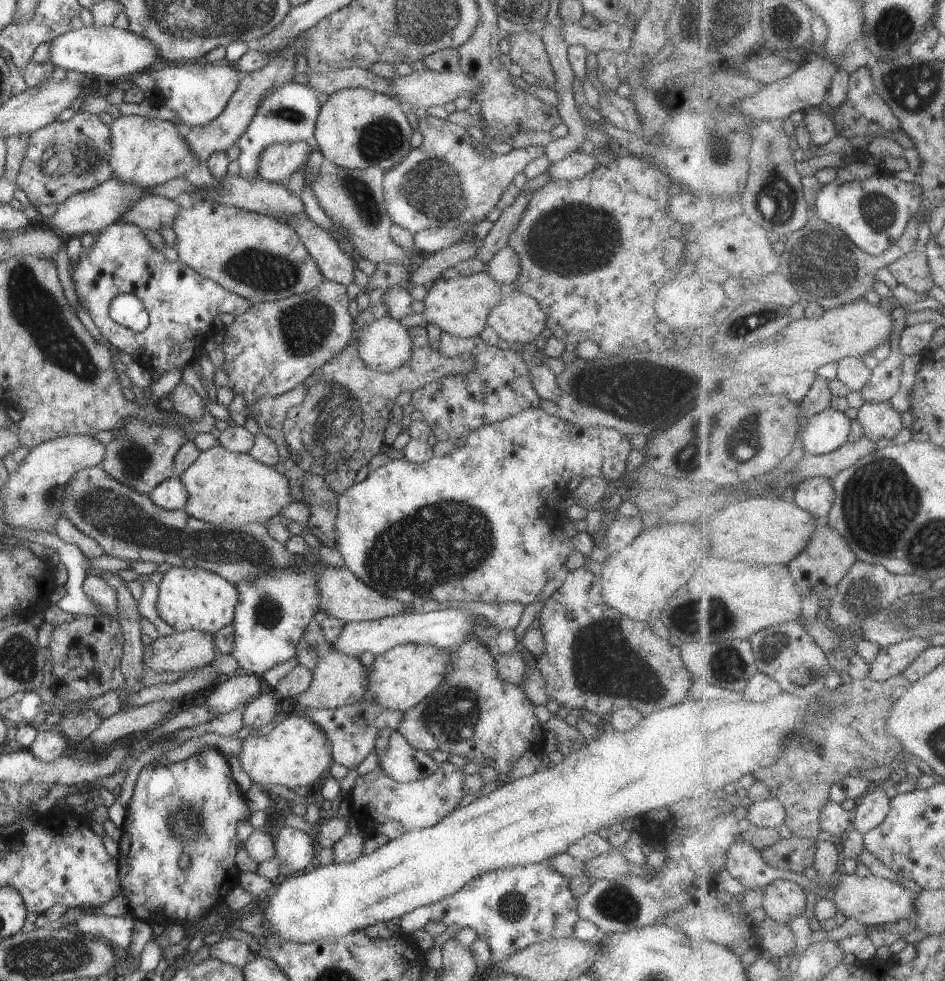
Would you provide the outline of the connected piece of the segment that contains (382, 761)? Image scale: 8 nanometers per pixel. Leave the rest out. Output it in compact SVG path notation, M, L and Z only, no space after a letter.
M393 729L385 752L379 756L378 767L396 782L407 783L431 776L439 768L439 763L427 752L416 750Z

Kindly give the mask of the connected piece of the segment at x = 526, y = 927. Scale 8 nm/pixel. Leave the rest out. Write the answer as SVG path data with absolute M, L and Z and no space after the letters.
M545 861L534 864L513 866L513 868L499 868L493 872L487 872L478 879L477 876L469 883L463 884L457 892L432 904L427 904L407 912L400 917L401 925L399 933L411 937L416 929L421 929L430 921L442 922L451 932L457 932L463 928L473 928L477 938L483 938L489 945L491 953L489 963L499 962L513 952L534 944L535 942L545 942L545 940L555 940L573 935L576 922L581 918L577 914L578 899L574 899L569 890L569 878L561 876L559 872L551 870Z

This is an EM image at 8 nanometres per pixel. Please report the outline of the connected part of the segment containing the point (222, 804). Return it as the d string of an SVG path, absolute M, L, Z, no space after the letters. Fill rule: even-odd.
M203 747L197 750L193 756L185 758L181 762L147 765L139 772L135 787L133 788L133 794L131 794L131 800L129 800L129 804L125 807L125 816L121 826L122 835L118 842L119 859L117 861L120 892L126 899L127 913L131 914L137 921L144 921L156 929L168 924L199 921L214 906L222 904L226 893L237 885L237 876L239 876L240 871L237 867L237 862L235 862L235 854L237 854L237 847L240 843L235 833L236 824L248 822L252 811L245 806L245 796L234 782L226 760L227 758L221 755L220 751L216 751L214 747ZM182 854L186 854L189 858L189 866L185 869L179 868L178 865L179 857Z

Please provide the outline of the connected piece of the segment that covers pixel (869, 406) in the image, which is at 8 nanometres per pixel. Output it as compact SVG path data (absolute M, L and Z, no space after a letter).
M890 400L887 402L864 402L858 408L857 422L862 427L864 436L879 441L882 438L893 439L903 428L901 415L893 409Z

